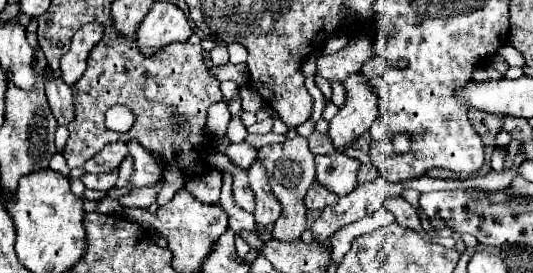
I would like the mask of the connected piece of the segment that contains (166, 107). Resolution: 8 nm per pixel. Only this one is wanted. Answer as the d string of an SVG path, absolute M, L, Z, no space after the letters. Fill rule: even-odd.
M106 35L90 51L88 69L72 87L76 117L68 125L70 137L64 147L68 167L82 167L112 141L136 141L148 153L164 157L164 165L180 169L188 177L204 175L206 157L212 151L212 137L206 131L208 107L224 99L218 85L220 81L210 73L200 45L174 43L154 57L142 57L136 45L126 45L126 41L114 41L114 35ZM114 105L126 105L134 113L136 123L128 133L106 129L104 113Z

